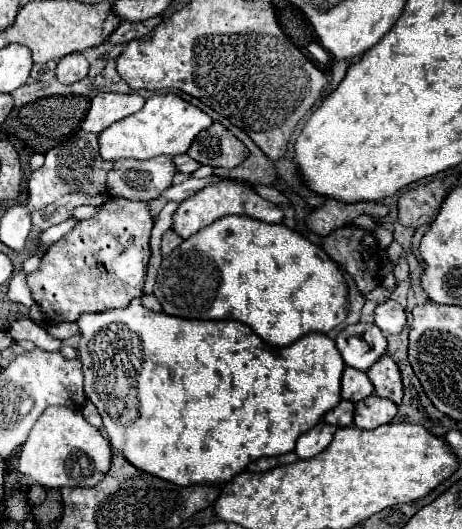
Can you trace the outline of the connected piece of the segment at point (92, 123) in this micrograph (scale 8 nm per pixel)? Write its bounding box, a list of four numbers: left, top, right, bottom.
[81,93,145,133]

